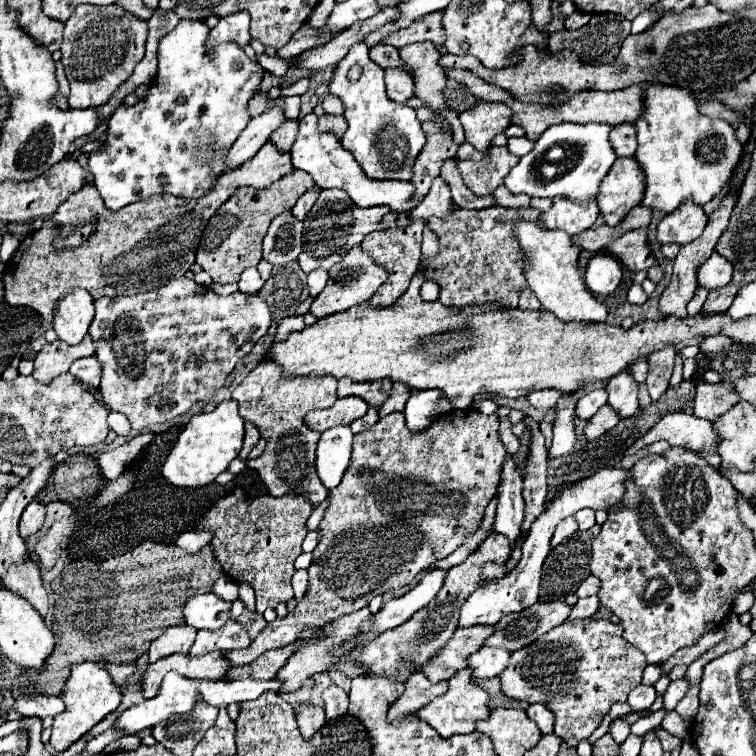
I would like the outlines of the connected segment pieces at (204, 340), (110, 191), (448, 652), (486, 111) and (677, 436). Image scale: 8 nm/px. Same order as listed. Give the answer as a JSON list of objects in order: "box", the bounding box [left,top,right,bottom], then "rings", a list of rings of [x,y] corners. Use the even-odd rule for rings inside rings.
[{"box":[90,278,272,430],"rings":[[[190,278],[170,280],[168,284],[136,296],[116,296],[94,300],[96,316],[90,336],[96,344],[96,358],[104,364],[100,382],[102,400],[116,412],[128,416],[134,430],[168,422],[184,414],[194,402],[210,400],[226,382],[238,360],[250,354],[252,346],[268,332],[272,316],[258,294],[218,296]]]},{"box":[88,20,264,212],"rings":[[[180,20],[180,24],[160,40],[154,88],[150,88],[146,98],[138,104],[118,106],[108,124],[108,136],[104,140],[106,146],[100,152],[88,154],[88,170],[92,172],[94,186],[108,210],[118,212],[120,208],[146,200],[154,194],[202,198],[214,190],[218,176],[226,172],[226,152],[250,122],[248,102],[258,92],[264,70],[234,42],[208,47],[208,34],[210,28],[202,20]]]},{"box":[420,626,494,682],"rings":[[[494,626],[458,628],[440,654],[420,666],[420,672],[424,672],[432,682],[450,680],[450,676],[454,676],[458,670],[468,668],[468,656],[478,652],[490,634],[494,634]]]},{"box":[458,102,512,150],"rings":[[[478,102],[474,108],[458,114],[466,132],[466,140],[476,150],[488,150],[492,146],[492,138],[504,132],[512,124],[512,112],[506,104],[494,102]]]},{"box":[628,412,718,468],"rings":[[[672,412],[664,416],[654,428],[650,428],[636,444],[630,446],[628,454],[638,452],[640,448],[654,444],[658,440],[668,440],[670,446],[688,448],[690,452],[696,452],[702,456],[710,466],[718,468],[718,434],[712,428],[710,420],[698,418],[694,414],[682,414]]]}]

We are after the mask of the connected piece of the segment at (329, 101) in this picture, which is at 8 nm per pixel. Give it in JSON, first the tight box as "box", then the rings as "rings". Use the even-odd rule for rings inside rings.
{"box":[322,94,344,116],"rings":[[[330,94],[330,96],[326,96],[326,98],[322,100],[322,108],[324,108],[326,114],[336,114],[336,116],[342,116],[342,114],[344,114],[344,104],[342,104],[342,100],[340,100],[338,96],[334,96],[334,94]]]}

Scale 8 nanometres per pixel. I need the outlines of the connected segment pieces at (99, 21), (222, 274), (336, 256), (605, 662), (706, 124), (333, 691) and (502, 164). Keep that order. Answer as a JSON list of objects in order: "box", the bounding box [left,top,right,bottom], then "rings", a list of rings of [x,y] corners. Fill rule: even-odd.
[{"box":[60,4,148,110],"rings":[[[116,4],[78,6],[64,24],[64,42],[60,48],[62,64],[70,82],[70,108],[84,110],[106,104],[116,88],[134,72],[134,66],[144,58],[146,36],[148,24]]]},{"box":[196,170,314,282],"rings":[[[292,170],[290,174],[282,176],[282,180],[270,184],[264,190],[256,188],[238,188],[236,194],[218,208],[218,212],[210,218],[196,252],[196,264],[200,264],[214,282],[238,282],[240,272],[244,268],[256,266],[262,258],[262,238],[270,226],[270,222],[282,214],[294,208],[296,200],[306,192],[314,188],[314,180],[302,170]]]},{"box":[298,190,390,274],"rings":[[[322,190],[316,204],[312,206],[310,214],[304,220],[304,234],[302,234],[302,254],[298,258],[300,268],[308,274],[316,268],[330,270],[350,248],[360,246],[364,236],[374,232],[380,220],[390,212],[386,206],[374,208],[358,208],[342,190]]]},{"box":[500,620,646,748],"rings":[[[566,620],[554,630],[540,636],[534,644],[512,652],[508,668],[500,674],[502,690],[506,696],[526,702],[542,702],[550,706],[556,716],[554,734],[560,736],[570,748],[576,748],[580,740],[588,740],[592,732],[600,726],[602,718],[610,712],[610,706],[616,702],[626,702],[632,688],[642,682],[642,672],[646,668],[646,656],[638,652],[632,644],[622,638],[622,628],[612,624],[610,620]]]},{"box":[636,84,742,214],"rings":[[[650,84],[644,90],[642,106],[644,110],[636,122],[636,160],[646,174],[642,204],[670,214],[684,198],[690,196],[698,206],[704,206],[722,190],[740,162],[742,144],[734,136],[736,128],[724,120],[702,116],[694,96],[678,86]]]},{"box":[322,684,348,722],"rings":[[[332,684],[328,690],[324,690],[322,698],[324,698],[324,704],[326,704],[326,718],[330,722],[336,720],[338,716],[346,714],[346,710],[348,710],[348,696],[346,696],[346,692],[342,688]]]},{"box":[458,146,518,196],"rings":[[[492,146],[490,160],[486,160],[486,164],[458,160],[458,170],[464,176],[462,180],[466,188],[470,188],[476,196],[486,196],[492,194],[500,184],[504,184],[504,178],[516,164],[518,156],[510,154],[506,146]]]}]

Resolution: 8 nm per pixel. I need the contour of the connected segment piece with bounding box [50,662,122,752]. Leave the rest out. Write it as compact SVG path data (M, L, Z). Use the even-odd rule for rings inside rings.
M84 662L72 666L72 674L66 682L66 692L60 698L66 704L66 712L54 718L54 728L50 736L50 744L56 752L64 752L70 744L78 742L90 728L94 728L110 712L114 712L122 702L122 692L112 682L112 676L102 662Z

